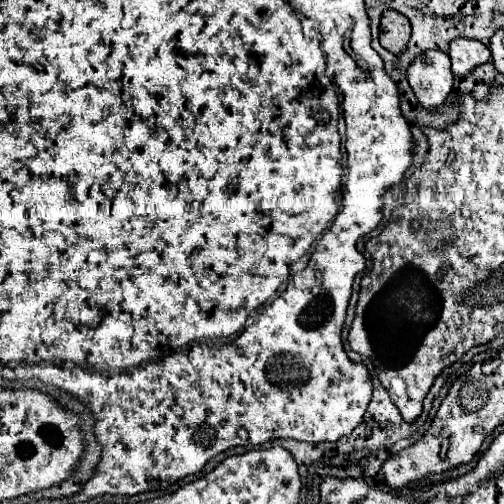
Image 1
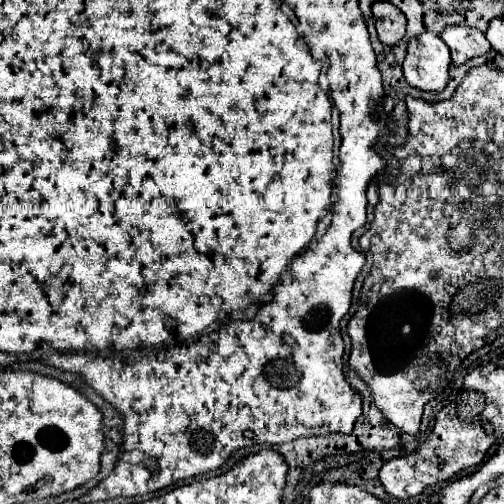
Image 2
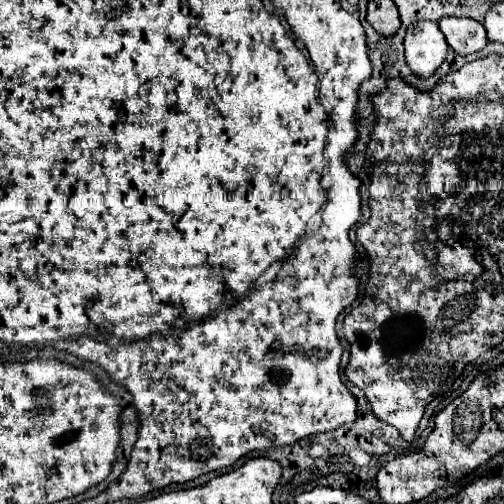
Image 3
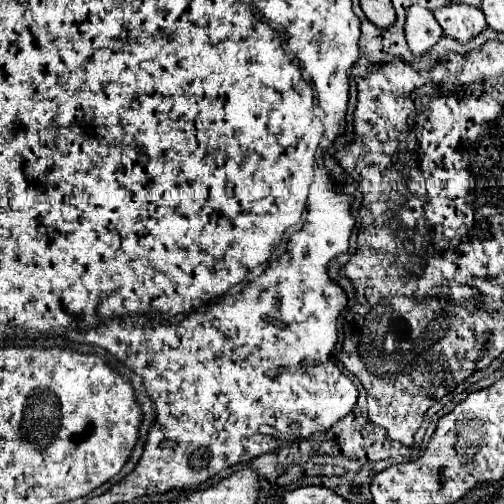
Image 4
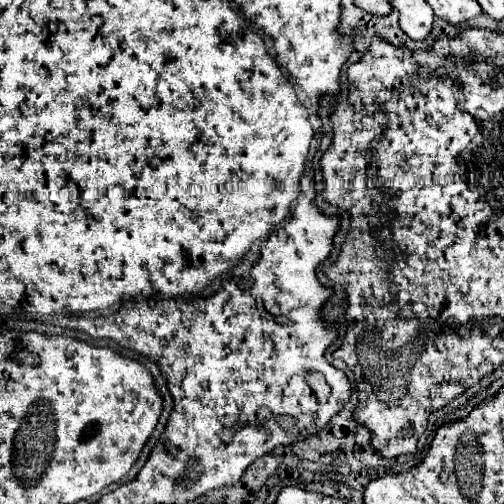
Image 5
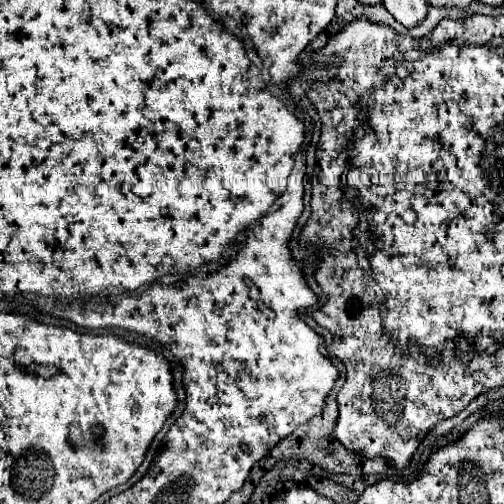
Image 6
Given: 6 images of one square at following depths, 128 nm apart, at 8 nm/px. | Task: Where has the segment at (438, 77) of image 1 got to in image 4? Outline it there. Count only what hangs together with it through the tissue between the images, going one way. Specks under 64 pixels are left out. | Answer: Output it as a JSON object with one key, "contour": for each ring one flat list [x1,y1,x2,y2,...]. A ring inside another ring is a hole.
{"contour":[[418,4,408,8,404,30,406,30,408,46,416,56,430,50,442,36,442,28,436,22,434,14,428,12,426,8,420,8]]}

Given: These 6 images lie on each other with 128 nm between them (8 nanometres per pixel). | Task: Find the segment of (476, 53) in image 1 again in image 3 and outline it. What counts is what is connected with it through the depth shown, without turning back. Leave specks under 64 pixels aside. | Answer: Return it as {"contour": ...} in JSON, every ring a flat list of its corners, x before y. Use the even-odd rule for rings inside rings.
{"contour":[[446,16,444,20,438,22,438,26,440,26,446,42,450,44,450,48,460,56,480,52,488,42,482,22,472,20,472,18]]}

